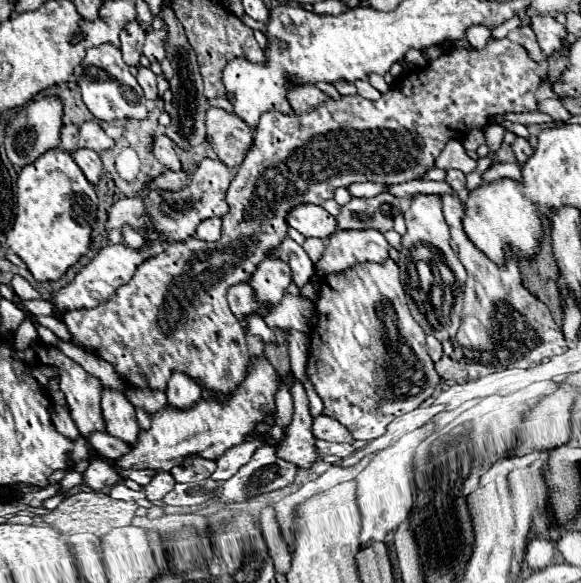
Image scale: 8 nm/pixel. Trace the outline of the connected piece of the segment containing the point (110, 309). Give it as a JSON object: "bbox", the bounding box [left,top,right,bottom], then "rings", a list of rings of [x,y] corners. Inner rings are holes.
{"bbox":[62,38,540,394],"rings":[[[502,38],[502,40],[490,40],[486,44],[486,48],[478,50],[478,52],[466,52],[466,50],[454,50],[454,52],[444,52],[440,58],[432,60],[432,66],[428,64],[426,68],[422,70],[410,70],[406,72],[402,78],[398,78],[394,84],[392,84],[392,90],[388,94],[382,94],[380,100],[376,102],[370,102],[362,96],[342,96],[340,100],[334,100],[330,96],[326,96],[324,92],[320,92],[316,86],[302,86],[302,88],[294,88],[290,92],[290,104],[292,108],[296,110],[294,116],[286,116],[286,114],[280,114],[280,112],[266,112],[262,114],[260,118],[260,124],[258,128],[254,130],[254,146],[252,150],[248,152],[246,160],[242,162],[242,166],[238,168],[230,188],[228,188],[228,194],[226,194],[226,202],[230,206],[230,212],[222,218],[222,238],[220,242],[204,242],[204,240],[198,240],[198,238],[188,238],[184,242],[174,242],[174,244],[168,244],[164,248],[164,252],[160,252],[158,256],[150,256],[150,260],[144,260],[132,280],[124,286],[120,286],[114,294],[114,298],[110,298],[108,302],[102,302],[98,304],[96,308],[90,308],[90,310],[74,310],[74,312],[68,312],[62,322],[66,322],[66,328],[70,332],[70,344],[78,346],[78,348],[84,348],[88,352],[96,352],[100,358],[112,362],[118,370],[118,374],[122,376],[122,380],[128,384],[128,386],[136,386],[136,388],[156,388],[156,374],[169,370],[169,372],[184,372],[188,376],[192,376],[194,380],[198,380],[200,384],[204,384],[208,390],[214,390],[218,394],[230,394],[246,376],[248,372],[248,366],[250,366],[250,354],[248,354],[248,348],[246,348],[246,338],[244,338],[244,330],[240,326],[240,322],[236,320],[236,316],[230,312],[230,306],[228,306],[228,300],[226,300],[226,292],[232,284],[240,284],[240,282],[246,282],[254,272],[256,272],[256,266],[268,256],[268,252],[272,248],[276,248],[286,236],[288,236],[288,224],[286,224],[286,212],[290,212],[290,208],[296,208],[298,204],[318,204],[322,206],[322,202],[326,202],[328,198],[334,198],[334,190],[340,188],[340,186],[350,186],[354,182],[378,182],[378,184],[402,184],[402,182],[410,182],[414,178],[422,178],[428,170],[434,168],[434,160],[440,156],[442,148],[446,146],[446,142],[450,138],[464,138],[472,128],[482,128],[484,124],[488,124],[496,114],[504,114],[504,112],[536,112],[536,88],[538,88],[538,82],[540,78],[536,76],[536,62],[528,56],[528,52],[520,46],[520,44],[514,44],[510,42],[508,38]]]}

